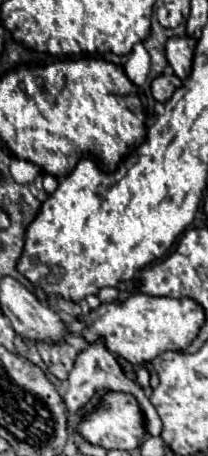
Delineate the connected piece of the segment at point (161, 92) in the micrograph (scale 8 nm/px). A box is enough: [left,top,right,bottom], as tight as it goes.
[152,74,182,102]

